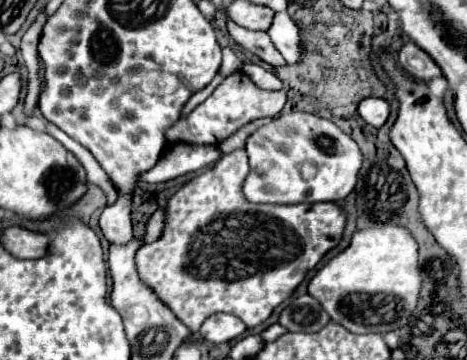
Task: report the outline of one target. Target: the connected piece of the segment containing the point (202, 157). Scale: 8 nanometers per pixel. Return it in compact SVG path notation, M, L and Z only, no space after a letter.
M173 144L165 146L157 166L153 170L141 174L145 182L167 182L177 176L203 170L215 164L223 156L219 146L189 146L189 144Z

